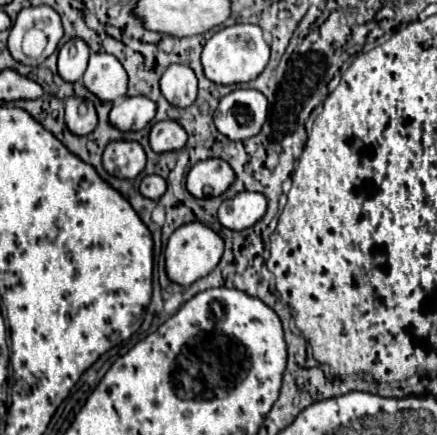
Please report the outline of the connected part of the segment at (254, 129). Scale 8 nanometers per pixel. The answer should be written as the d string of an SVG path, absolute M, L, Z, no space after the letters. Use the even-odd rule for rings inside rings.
M236 89L220 99L214 123L230 141L248 139L260 133L268 113L266 97L256 89Z

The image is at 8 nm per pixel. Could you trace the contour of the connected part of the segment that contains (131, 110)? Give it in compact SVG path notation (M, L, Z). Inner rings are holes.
M122 97L112 105L108 115L112 127L120 131L140 131L144 129L156 115L156 103L148 97Z

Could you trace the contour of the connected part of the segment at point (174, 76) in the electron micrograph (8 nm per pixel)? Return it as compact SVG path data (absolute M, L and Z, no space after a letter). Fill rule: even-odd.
M170 65L160 79L160 91L170 105L186 107L196 99L198 81L188 65Z

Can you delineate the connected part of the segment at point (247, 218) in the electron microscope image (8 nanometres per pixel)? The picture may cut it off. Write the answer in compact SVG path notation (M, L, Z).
M242 191L234 199L226 199L218 209L218 221L230 231L242 231L260 221L266 213L266 197Z

